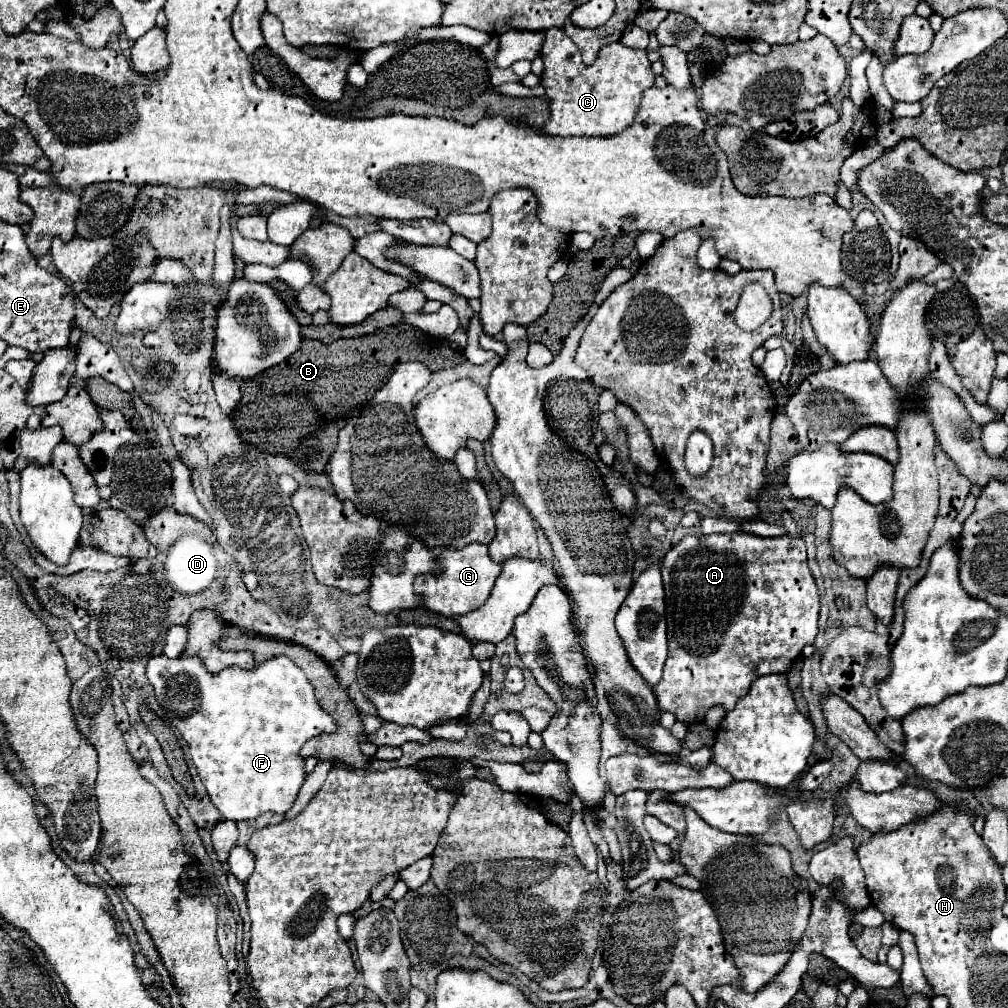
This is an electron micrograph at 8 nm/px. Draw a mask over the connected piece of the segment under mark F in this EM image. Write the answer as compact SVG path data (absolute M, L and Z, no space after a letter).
M161 654L149 660L145 676L155 688L165 718L189 744L199 778L225 820L253 820L264 812L285 814L291 810L305 780L305 760L299 756L301 746L323 732L335 732L333 718L319 706L311 682L295 662L287 656L277 656L257 664L253 670L233 666L225 668L221 674L209 674L199 658L171 660Z

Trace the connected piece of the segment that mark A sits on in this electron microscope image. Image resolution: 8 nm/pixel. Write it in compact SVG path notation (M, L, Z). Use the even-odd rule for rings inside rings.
M747 532L685 536L665 554L661 570L669 658L663 668L663 678L653 692L659 710L675 714L675 718L687 726L705 722L707 712L715 706L731 712L755 678L787 672L797 656L801 656L801 650L815 642L819 630L819 590L808 567L802 538L761 538Z

